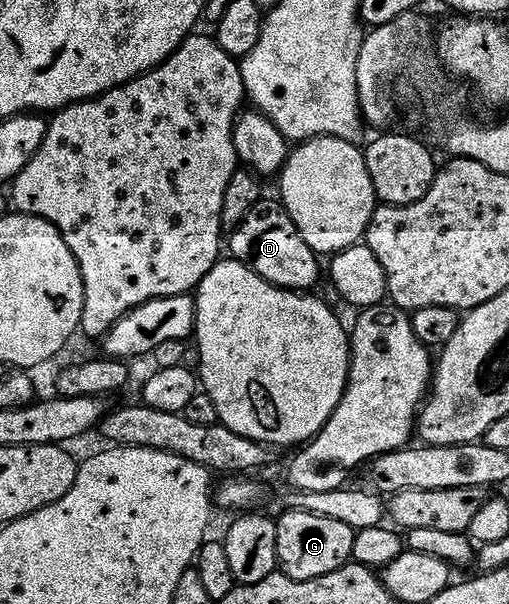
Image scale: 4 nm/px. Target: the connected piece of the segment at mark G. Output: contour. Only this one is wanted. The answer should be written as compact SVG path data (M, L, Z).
M304 509L282 510L280 517L274 518L277 527L277 569L289 575L289 579L304 581L317 579L329 571L348 564L353 551L355 530L341 519L329 519L329 515L317 515Z

